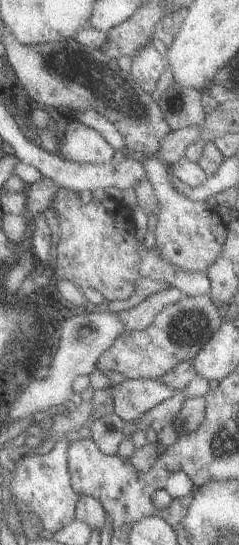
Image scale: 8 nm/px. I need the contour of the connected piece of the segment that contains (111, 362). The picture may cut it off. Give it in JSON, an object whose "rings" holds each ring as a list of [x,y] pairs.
{"rings":[[[182,295],[174,304],[154,313],[154,320],[144,330],[125,330],[97,360],[102,372],[120,372],[126,379],[158,379],[182,361],[192,360],[214,336],[223,323],[218,307],[209,295]]]}

